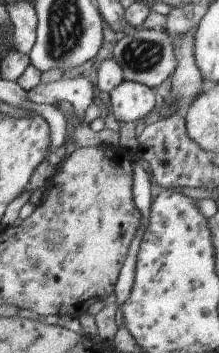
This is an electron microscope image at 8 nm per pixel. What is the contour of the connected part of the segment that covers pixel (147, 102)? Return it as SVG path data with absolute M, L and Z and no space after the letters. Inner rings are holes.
M122 80L108 94L113 117L123 123L141 121L155 105L155 95L151 88L133 81Z

